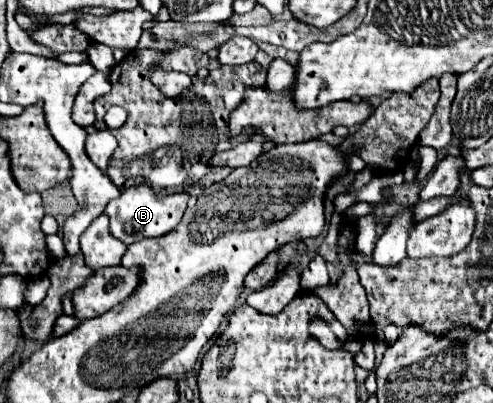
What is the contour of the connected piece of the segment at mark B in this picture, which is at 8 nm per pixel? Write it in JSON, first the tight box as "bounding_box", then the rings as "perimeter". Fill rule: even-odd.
{"bounding_box":[104,184,190,244],"perimeter":[[[140,184],[140,186],[132,186],[132,188],[124,190],[118,198],[114,198],[114,202],[108,202],[104,212],[110,218],[110,232],[116,238],[120,238],[124,244],[132,244],[142,238],[154,238],[154,236],[162,236],[162,234],[174,230],[180,224],[182,214],[186,212],[188,200],[190,200],[190,194],[186,194],[186,192],[158,198],[150,190],[150,186]]]}

